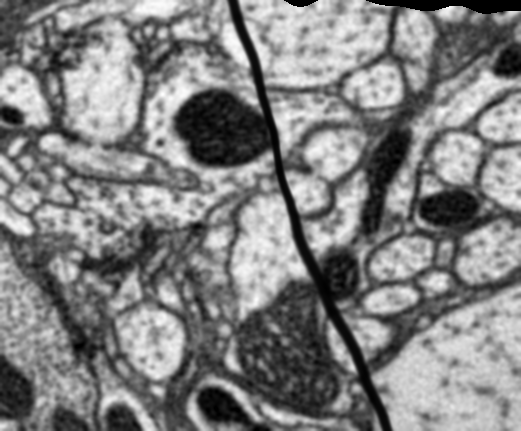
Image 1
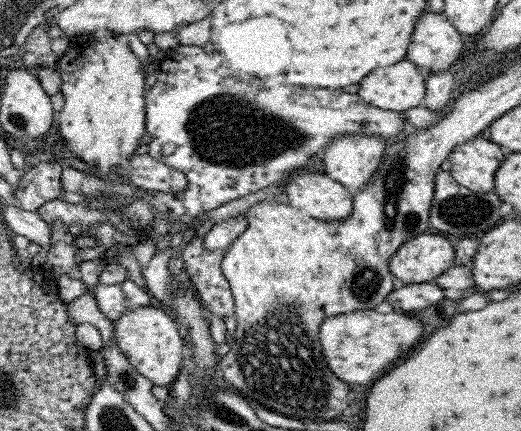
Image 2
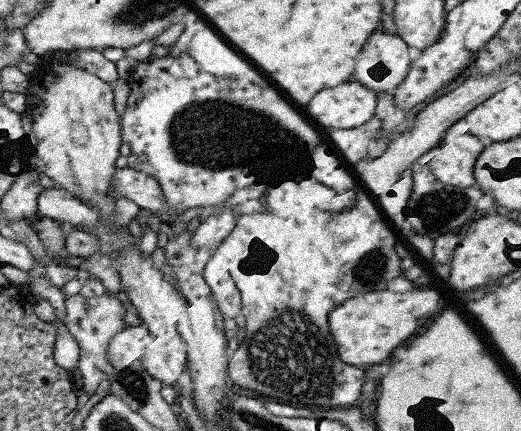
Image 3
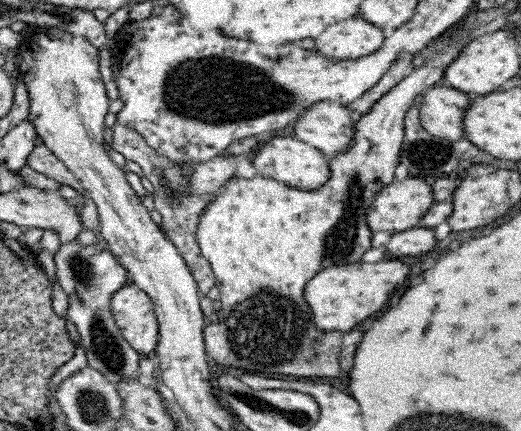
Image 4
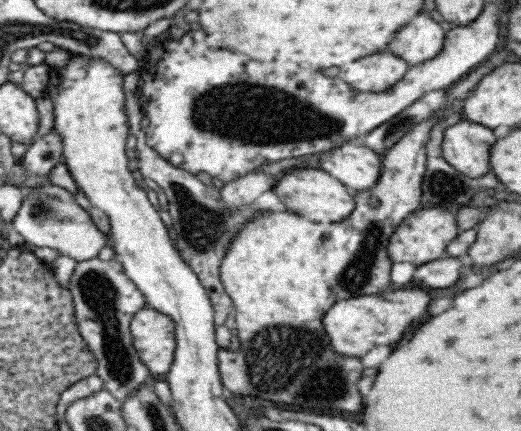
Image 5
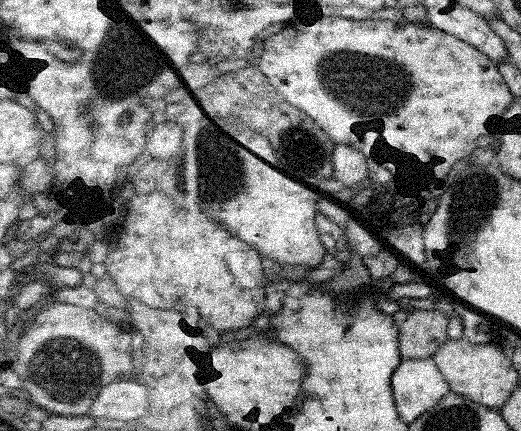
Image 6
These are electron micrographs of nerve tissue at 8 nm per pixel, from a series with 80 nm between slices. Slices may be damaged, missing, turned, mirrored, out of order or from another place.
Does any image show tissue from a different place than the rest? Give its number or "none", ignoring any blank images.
6

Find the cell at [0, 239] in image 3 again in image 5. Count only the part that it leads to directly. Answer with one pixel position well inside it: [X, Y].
[44, 221]

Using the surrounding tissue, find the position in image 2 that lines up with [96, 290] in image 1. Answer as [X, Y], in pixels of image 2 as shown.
[93, 289]

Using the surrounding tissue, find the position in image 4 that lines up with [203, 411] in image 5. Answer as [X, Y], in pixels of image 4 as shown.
[193, 388]

